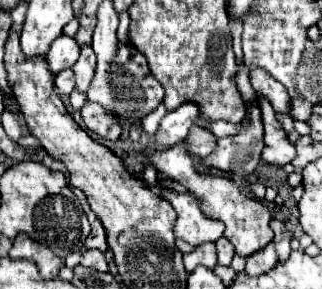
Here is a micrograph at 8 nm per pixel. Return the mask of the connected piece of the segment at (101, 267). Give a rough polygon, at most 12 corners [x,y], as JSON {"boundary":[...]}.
{"boundary":[[98,249],[84,251],[80,265],[108,271],[104,253]]}

